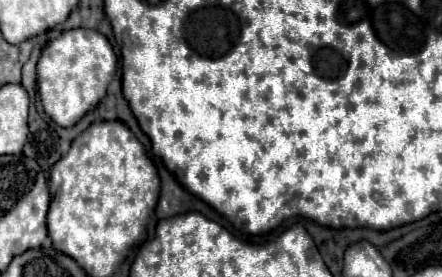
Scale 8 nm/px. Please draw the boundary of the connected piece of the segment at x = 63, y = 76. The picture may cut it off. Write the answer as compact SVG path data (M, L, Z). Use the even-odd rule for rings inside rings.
M70 29L50 41L38 61L38 95L44 113L60 127L76 125L104 97L116 73L116 55L108 39L94 29Z

